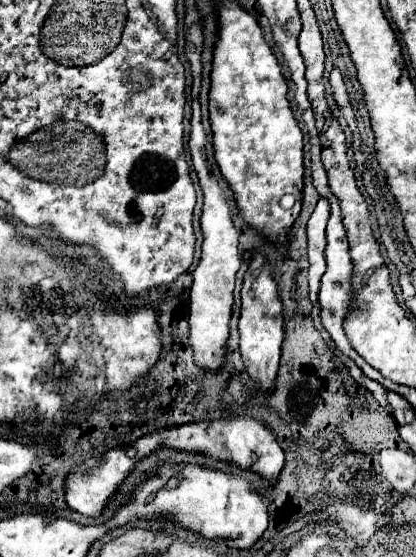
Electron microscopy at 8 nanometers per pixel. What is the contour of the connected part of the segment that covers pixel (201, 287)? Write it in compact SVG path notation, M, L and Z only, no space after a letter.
M194 91L192 99L192 131L190 131L190 155L194 169L200 179L200 187L204 193L204 209L202 209L202 257L198 267L194 269L192 289L190 289L190 345L194 349L196 365L202 369L218 371L222 367L222 357L226 353L226 339L228 339L228 321L232 313L232 291L236 283L236 271L240 267L238 257L238 231L232 223L232 209L228 207L226 195L216 177L212 177L208 163L206 163L206 135L200 123L200 103Z

